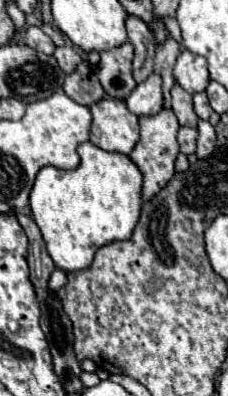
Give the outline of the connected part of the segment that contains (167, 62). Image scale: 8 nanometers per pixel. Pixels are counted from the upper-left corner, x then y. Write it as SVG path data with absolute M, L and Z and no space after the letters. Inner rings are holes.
M171 38L167 40L163 46L157 48L157 56L155 56L155 72L163 78L163 94L165 94L165 108L169 108L169 90L171 86L175 84L175 78L173 78L173 66L175 66L175 60L179 56L181 48L179 44Z

